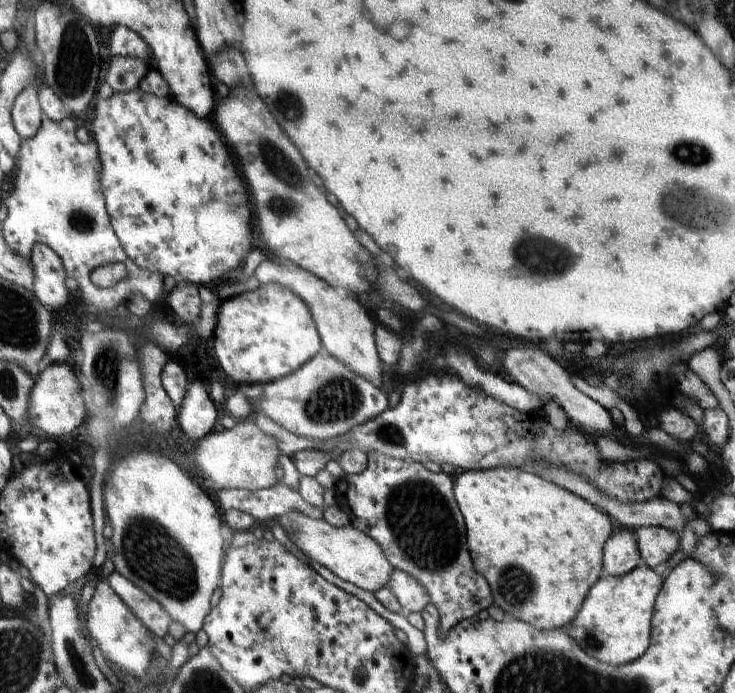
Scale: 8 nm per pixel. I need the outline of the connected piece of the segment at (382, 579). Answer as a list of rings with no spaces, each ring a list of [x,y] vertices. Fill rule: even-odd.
[[[300,512],[288,513],[276,521],[283,536],[287,536],[305,556],[320,563],[324,571],[330,571],[338,578],[371,593],[388,586],[394,568],[386,560],[378,543],[360,529],[355,529],[352,525],[335,527],[324,519],[314,520]]]

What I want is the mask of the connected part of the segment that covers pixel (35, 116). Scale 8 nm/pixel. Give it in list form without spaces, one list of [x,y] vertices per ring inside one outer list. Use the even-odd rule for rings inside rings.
[[[28,84],[16,97],[11,110],[13,127],[22,139],[32,138],[40,128],[42,109],[38,100],[38,86]]]

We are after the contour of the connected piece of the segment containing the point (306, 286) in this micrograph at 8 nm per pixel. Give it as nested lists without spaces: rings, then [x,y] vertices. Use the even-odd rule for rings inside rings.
[[[270,257],[261,262],[252,274],[261,284],[280,284],[288,290],[292,290],[302,302],[306,302],[312,320],[316,324],[318,336],[324,346],[324,350],[332,354],[336,360],[346,364],[348,370],[354,374],[362,376],[364,380],[374,383],[377,387],[383,385],[382,364],[376,343],[374,340],[374,330],[376,330],[376,321],[372,320],[366,310],[358,301],[356,296],[349,293],[343,293],[314,274],[306,272],[304,268],[298,268],[292,262]]]

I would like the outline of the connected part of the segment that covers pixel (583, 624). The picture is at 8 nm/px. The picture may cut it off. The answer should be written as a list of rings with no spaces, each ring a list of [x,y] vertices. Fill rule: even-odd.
[[[646,564],[622,576],[603,574],[588,591],[576,618],[561,628],[590,658],[608,666],[638,660],[650,646],[651,618],[662,577]]]

